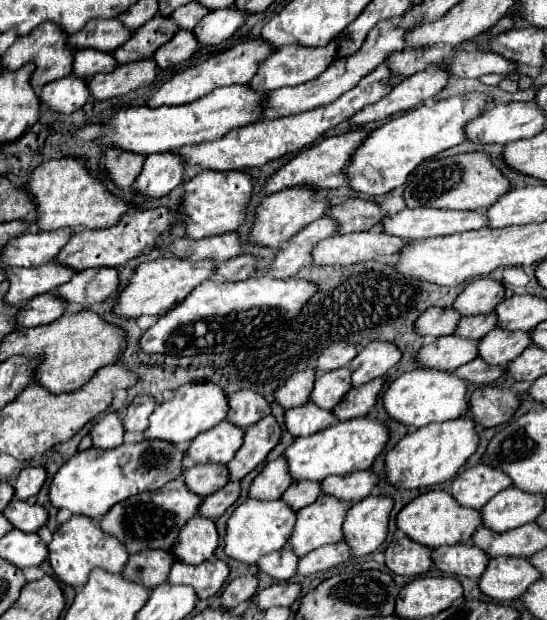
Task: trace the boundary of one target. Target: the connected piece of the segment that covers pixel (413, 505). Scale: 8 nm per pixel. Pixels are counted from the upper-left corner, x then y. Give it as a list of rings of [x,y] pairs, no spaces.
[[[431,490],[415,500],[411,500],[399,514],[397,514],[397,528],[405,532],[413,542],[427,546],[427,548],[439,548],[439,546],[455,546],[455,544],[467,544],[471,542],[471,534],[481,526],[479,510],[463,508],[459,506],[451,494],[443,490]]]

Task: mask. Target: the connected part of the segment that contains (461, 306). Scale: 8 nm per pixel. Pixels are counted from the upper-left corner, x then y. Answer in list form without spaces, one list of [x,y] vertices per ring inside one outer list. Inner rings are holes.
[[[479,278],[465,286],[465,290],[455,298],[453,308],[461,316],[479,316],[479,314],[491,314],[501,300],[503,300],[503,286],[495,280]]]

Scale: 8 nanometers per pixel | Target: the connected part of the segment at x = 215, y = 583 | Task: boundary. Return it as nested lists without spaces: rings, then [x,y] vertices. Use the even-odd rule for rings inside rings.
[[[211,558],[199,566],[187,566],[183,562],[175,562],[167,576],[169,584],[191,586],[199,600],[205,600],[219,592],[225,578],[229,576],[229,568],[225,562]]]

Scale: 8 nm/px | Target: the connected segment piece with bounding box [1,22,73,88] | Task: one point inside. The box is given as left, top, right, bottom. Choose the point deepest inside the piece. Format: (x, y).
(46, 47)

